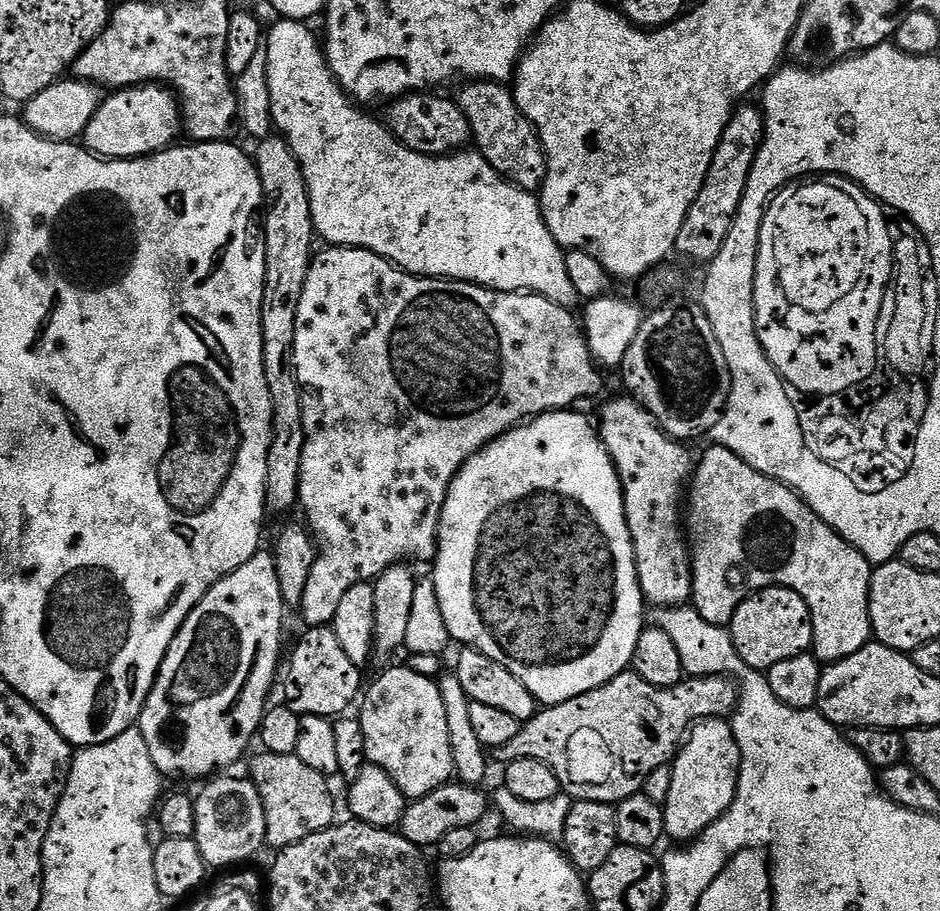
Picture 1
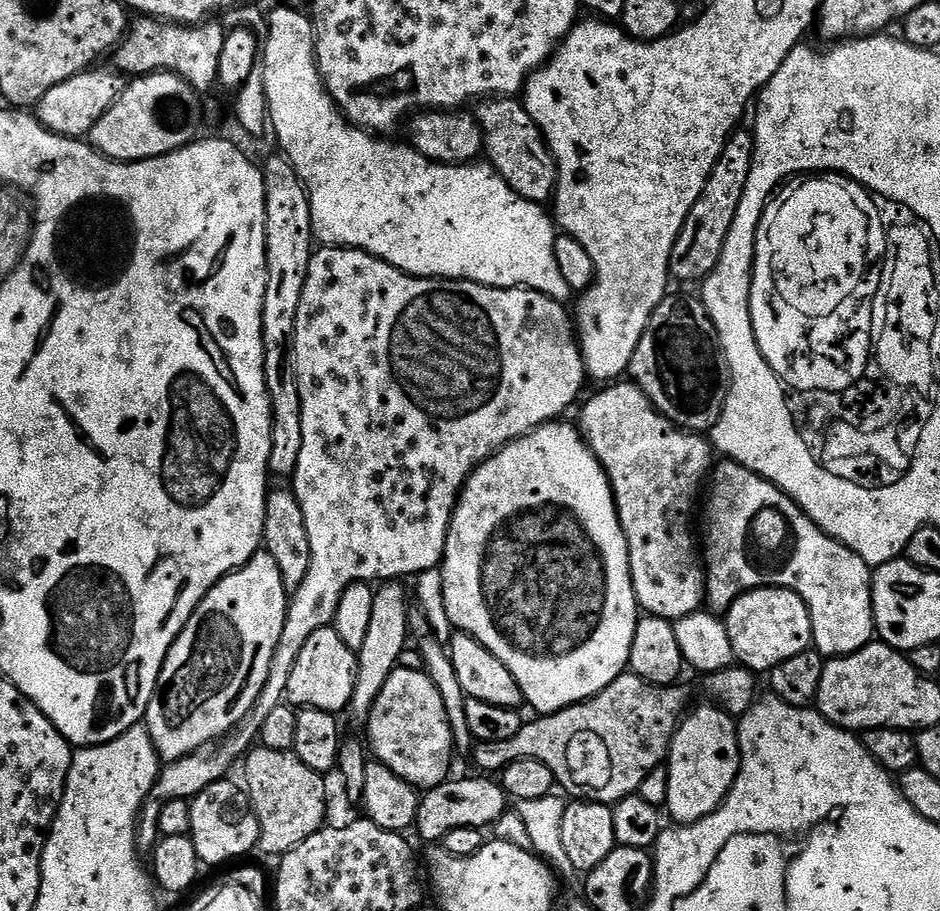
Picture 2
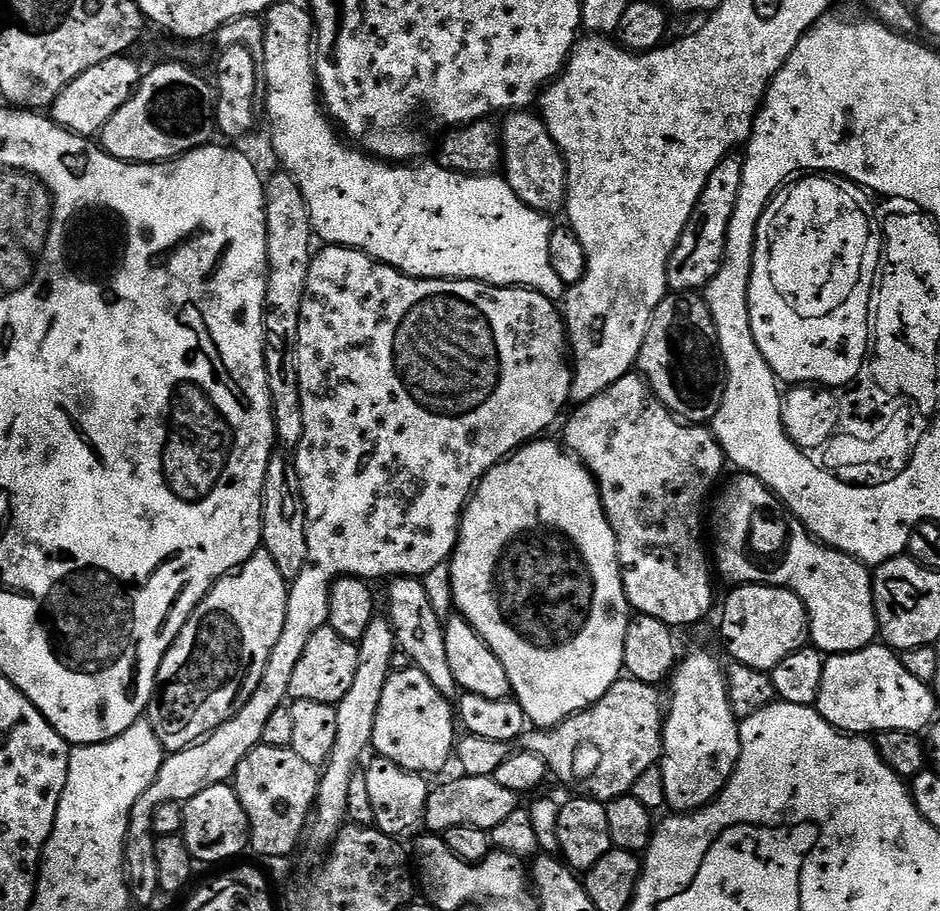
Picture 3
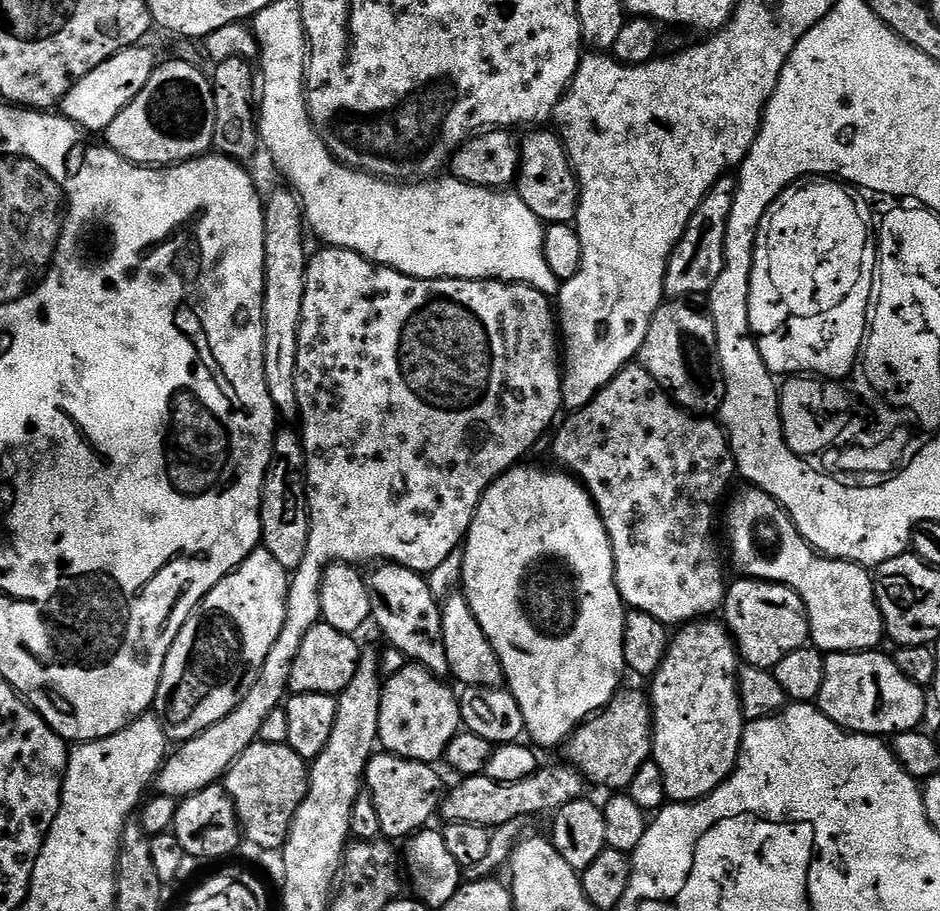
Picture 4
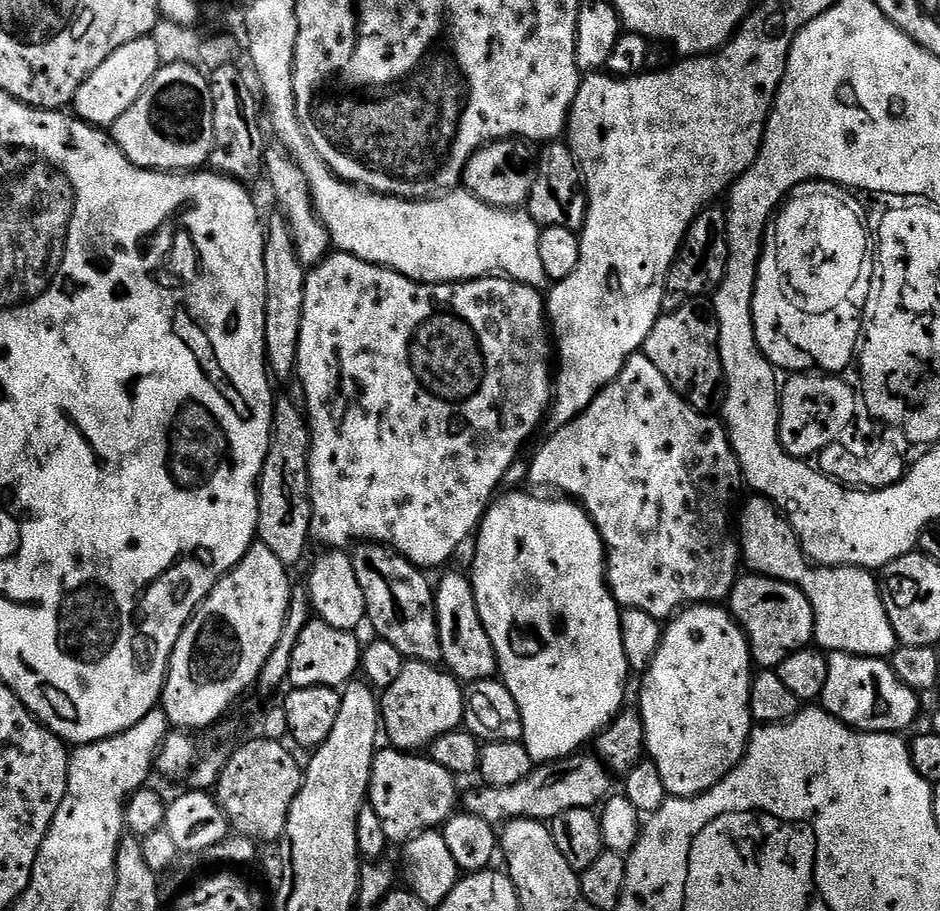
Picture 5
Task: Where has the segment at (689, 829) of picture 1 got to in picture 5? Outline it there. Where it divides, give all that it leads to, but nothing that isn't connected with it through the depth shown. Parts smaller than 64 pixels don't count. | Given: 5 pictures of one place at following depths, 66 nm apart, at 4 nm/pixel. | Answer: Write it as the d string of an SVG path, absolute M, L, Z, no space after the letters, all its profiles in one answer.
M694 604L679 614L671 617L664 628L664 636L660 639L658 654L654 654L652 665L643 673L644 685L640 688L640 705L638 711L644 722L644 747L647 759L658 766L658 774L662 774L662 786L666 786L669 797L691 798L708 792L719 780L723 780L744 757L749 739L754 731L754 721L750 710L750 694L752 693L752 677L754 675L754 661L752 651L748 648L748 640L739 624L732 619L732 613L727 607L716 604Z

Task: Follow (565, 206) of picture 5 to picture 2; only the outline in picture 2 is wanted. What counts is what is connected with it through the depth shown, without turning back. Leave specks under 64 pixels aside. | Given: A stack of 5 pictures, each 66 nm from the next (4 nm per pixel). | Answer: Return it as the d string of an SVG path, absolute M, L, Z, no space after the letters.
M484 98L475 105L474 115L484 134L483 155L506 181L510 190L541 206L556 194L556 160L548 150L540 127L516 98Z

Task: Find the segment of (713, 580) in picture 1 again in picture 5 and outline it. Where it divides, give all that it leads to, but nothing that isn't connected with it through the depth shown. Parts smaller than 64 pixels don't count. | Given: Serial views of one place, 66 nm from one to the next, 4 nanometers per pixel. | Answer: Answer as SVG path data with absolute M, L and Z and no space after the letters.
M756 494L753 500L744 508L744 513L738 516L738 539L742 549L742 560L748 564L753 573L769 576L775 580L794 582L803 590L810 602L816 623L815 643L828 652L849 652L852 656L875 656L877 658L891 657L898 647L894 634L894 626L890 626L890 618L886 614L886 606L880 597L880 586L877 577L871 571L847 566L817 566L804 554L804 547L796 531L792 529L787 519L763 496Z

